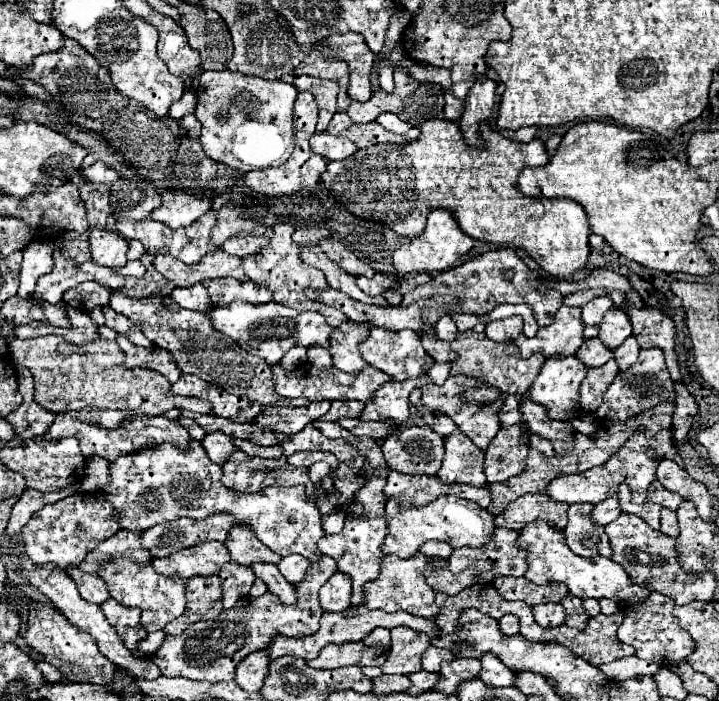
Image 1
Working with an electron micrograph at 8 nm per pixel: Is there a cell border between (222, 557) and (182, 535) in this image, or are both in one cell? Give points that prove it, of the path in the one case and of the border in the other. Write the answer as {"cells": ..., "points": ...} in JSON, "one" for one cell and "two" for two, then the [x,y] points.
{"cells":"two","points":[[152,560],[167,558],[169,555],[177,553],[177,551],[182,551],[187,549],[187,547],[194,547],[199,543],[207,541],[224,543]]}

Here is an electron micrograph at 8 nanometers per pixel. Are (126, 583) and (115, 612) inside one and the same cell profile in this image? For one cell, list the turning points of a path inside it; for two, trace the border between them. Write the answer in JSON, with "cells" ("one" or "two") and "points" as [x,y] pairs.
{"cells":"two","points":[[111,598],[116,599],[116,602],[121,603],[123,607],[128,607],[129,609],[139,608],[141,629],[144,629],[146,632],[148,632]]}

